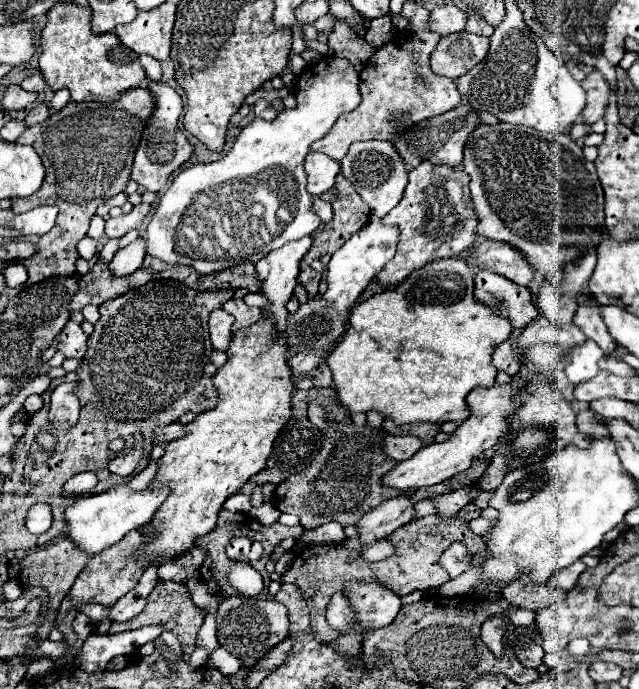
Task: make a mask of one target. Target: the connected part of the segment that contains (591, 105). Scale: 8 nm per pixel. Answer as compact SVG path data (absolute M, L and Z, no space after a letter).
M594 70L580 84L588 94L588 102L582 112L582 122L594 124L604 116L604 108L606 108L608 96L610 96L610 86L606 84L606 80L602 80L602 74L598 74Z

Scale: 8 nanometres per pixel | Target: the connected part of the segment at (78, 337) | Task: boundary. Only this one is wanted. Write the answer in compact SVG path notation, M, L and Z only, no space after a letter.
M68 320L68 324L62 328L62 332L58 334L58 350L66 356L66 358L76 358L82 360L86 354L86 340L88 336L84 334L84 330L80 328L78 322Z

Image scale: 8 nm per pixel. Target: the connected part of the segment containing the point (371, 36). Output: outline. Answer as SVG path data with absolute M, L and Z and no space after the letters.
M390 15L372 19L366 34L366 41L375 47L381 47L393 40L397 33Z

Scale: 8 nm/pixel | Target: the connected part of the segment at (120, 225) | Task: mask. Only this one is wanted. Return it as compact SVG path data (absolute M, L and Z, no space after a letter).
M138 204L128 214L122 214L118 218L110 218L106 222L106 234L108 234L108 238L120 238L128 230L138 228L144 222L144 218L146 218L148 212L150 212L150 204Z

